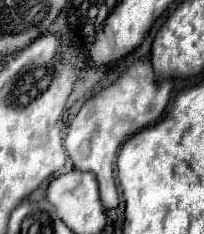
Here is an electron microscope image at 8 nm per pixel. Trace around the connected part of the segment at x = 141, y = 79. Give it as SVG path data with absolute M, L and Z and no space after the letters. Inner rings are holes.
M139 59L127 67L127 71L113 81L109 87L85 101L79 113L69 123L69 133L65 137L65 149L75 165L75 169L91 171L97 177L101 203L105 209L115 209L119 205L119 195L113 181L113 167L121 145L147 125L155 123L165 109L165 99L159 97L161 85L155 81L153 67L149 61Z

